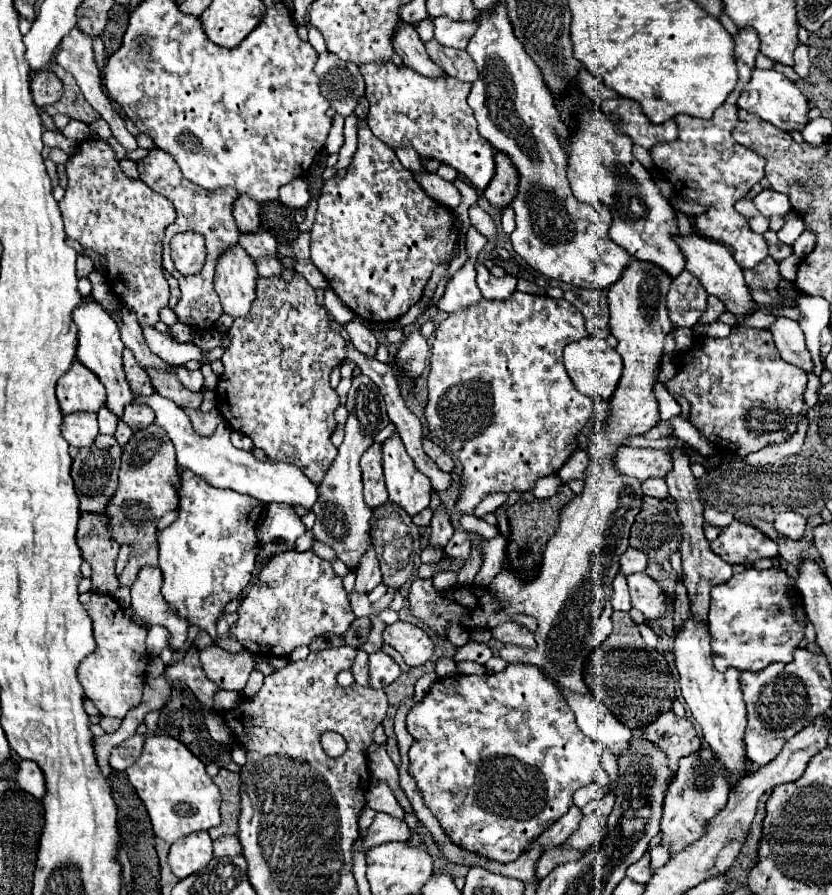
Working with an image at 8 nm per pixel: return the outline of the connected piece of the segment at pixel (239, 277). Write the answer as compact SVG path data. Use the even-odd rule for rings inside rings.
M240 244L228 246L218 256L214 288L226 314L238 318L250 310L256 296L256 278L256 262Z

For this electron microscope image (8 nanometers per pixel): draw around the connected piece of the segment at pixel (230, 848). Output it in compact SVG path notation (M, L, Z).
M222 836L214 840L214 856L224 858L224 856L238 856L242 854L242 844L238 836Z

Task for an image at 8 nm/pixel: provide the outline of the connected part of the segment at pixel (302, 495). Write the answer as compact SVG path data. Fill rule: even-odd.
M134 392L134 404L146 404L148 408L154 410L156 414L156 424L160 428L164 428L176 448L176 458L178 458L178 466L182 468L190 468L194 474L202 476L210 486L216 488L230 488L242 494L250 494L258 500L262 500L264 504L288 504L288 506L304 506L304 508L312 508L318 502L318 486L314 482L310 482L302 470L298 470L294 464L284 464L284 462L260 462L256 460L250 452L238 450L232 446L230 442L230 424L226 424L226 420L222 420L216 428L216 432L210 438L202 438L192 430L190 418L186 416L186 412L176 406L172 400L160 396L158 392L150 394L150 396L142 396L140 392Z

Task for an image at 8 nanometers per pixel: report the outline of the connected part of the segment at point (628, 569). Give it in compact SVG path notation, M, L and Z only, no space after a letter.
M628 548L622 554L620 560L620 572L624 574L634 574L634 572L644 572L648 566L648 556L636 548Z

